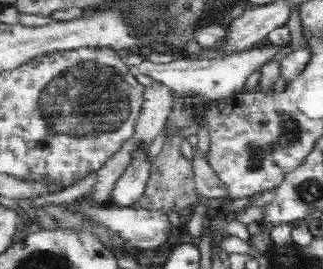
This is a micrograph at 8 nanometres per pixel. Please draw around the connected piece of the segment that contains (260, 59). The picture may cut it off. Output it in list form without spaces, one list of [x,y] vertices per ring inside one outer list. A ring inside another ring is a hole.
[[[265,41],[230,55],[213,58],[181,58],[169,63],[153,63],[145,59],[138,66],[134,66],[132,71],[150,76],[155,82],[163,83],[171,91],[179,93],[181,97],[197,94],[205,99],[216,99],[237,92],[255,70],[271,62],[277,54],[285,52],[285,48],[291,48],[291,41],[283,45]]]

